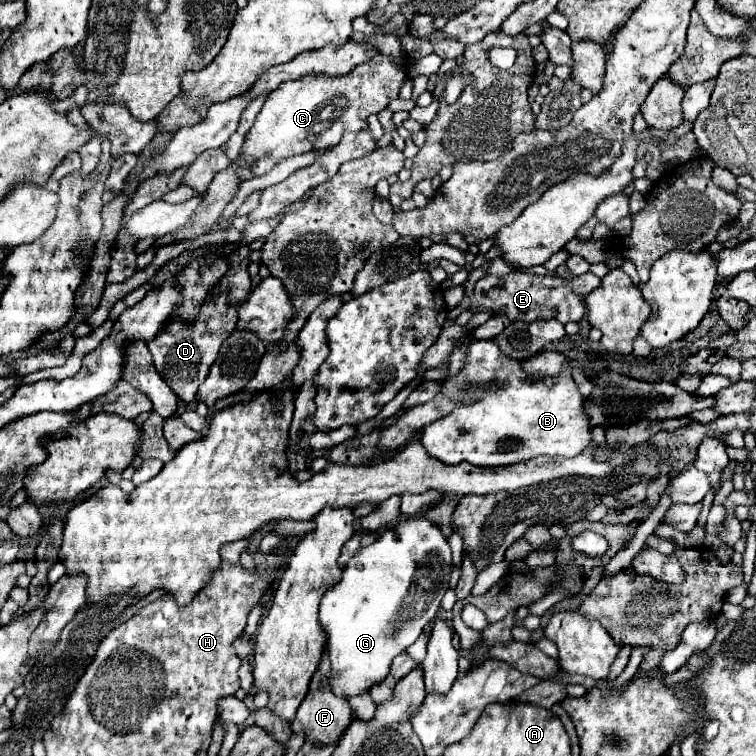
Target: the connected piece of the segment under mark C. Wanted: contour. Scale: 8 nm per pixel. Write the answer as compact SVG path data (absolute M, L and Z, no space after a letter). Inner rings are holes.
M380 53L374 55L368 63L362 63L360 67L354 67L348 75L342 75L340 79L316 79L316 75L308 75L308 79L296 79L292 83L282 83L276 91L272 91L266 97L266 103L262 111L258 113L254 125L250 127L246 141L242 145L242 153L252 157L254 161L270 155L276 163L292 157L292 155L302 155L312 149L326 149L336 145L342 139L344 131L360 131L368 127L368 115L380 113L382 109L388 107L392 99L398 97L400 85L406 79L406 67L404 67L404 57L382 57Z

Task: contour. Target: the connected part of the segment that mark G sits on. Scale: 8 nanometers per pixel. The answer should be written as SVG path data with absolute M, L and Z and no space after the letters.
M410 517L386 529L376 543L362 547L348 561L342 579L334 583L320 601L320 623L326 631L326 645L332 661L330 685L336 695L358 695L388 675L392 659L418 639L424 625L430 623L440 609L440 601L448 589L450 571L450 545L440 527L426 517Z

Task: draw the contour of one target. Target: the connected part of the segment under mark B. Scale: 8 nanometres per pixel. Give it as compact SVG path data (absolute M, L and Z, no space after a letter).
M474 341L468 349L464 369L456 377L448 379L442 385L442 391L460 391L462 387L468 387L468 383L486 387L494 379L498 383L502 383L502 391L496 391L496 393L492 391L476 403L460 405L448 417L438 419L436 423L430 423L424 427L422 445L430 457L436 457L448 465L458 465L462 461L468 461L468 463L480 465L480 467L506 467L506 465L524 463L524 461L536 459L536 457L576 457L588 445L592 445L590 417L586 415L584 397L580 395L570 371L562 371L558 377L554 375L554 377L544 377L540 381L528 383L520 371L520 363L506 357L498 349L498 345L492 341Z

